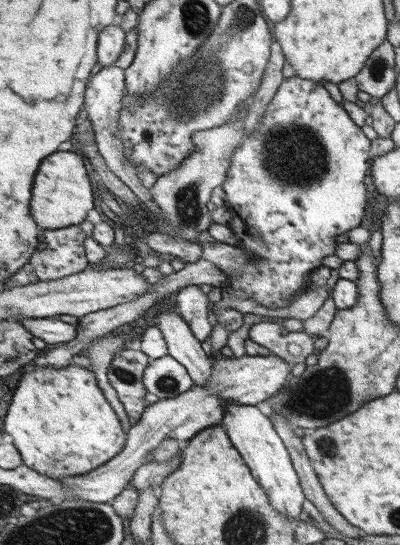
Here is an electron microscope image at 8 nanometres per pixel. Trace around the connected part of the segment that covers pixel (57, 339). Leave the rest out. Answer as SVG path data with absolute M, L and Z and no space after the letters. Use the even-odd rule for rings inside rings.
M27 318L21 320L24 326L50 344L64 344L75 341L79 337L79 325L72 325L64 320L52 318Z

